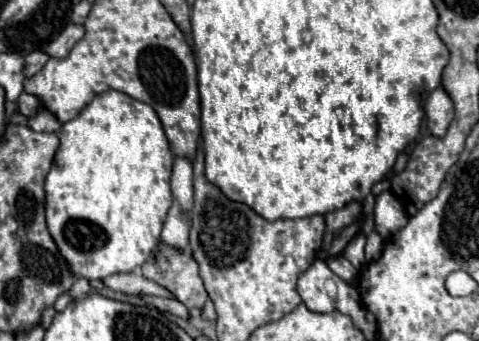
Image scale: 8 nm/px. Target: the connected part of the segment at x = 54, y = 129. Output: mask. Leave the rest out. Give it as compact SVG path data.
M42 107L42 111L38 111L38 115L30 117L28 119L28 127L34 129L34 131L50 131L50 133L58 133L60 131L60 121L48 111Z

